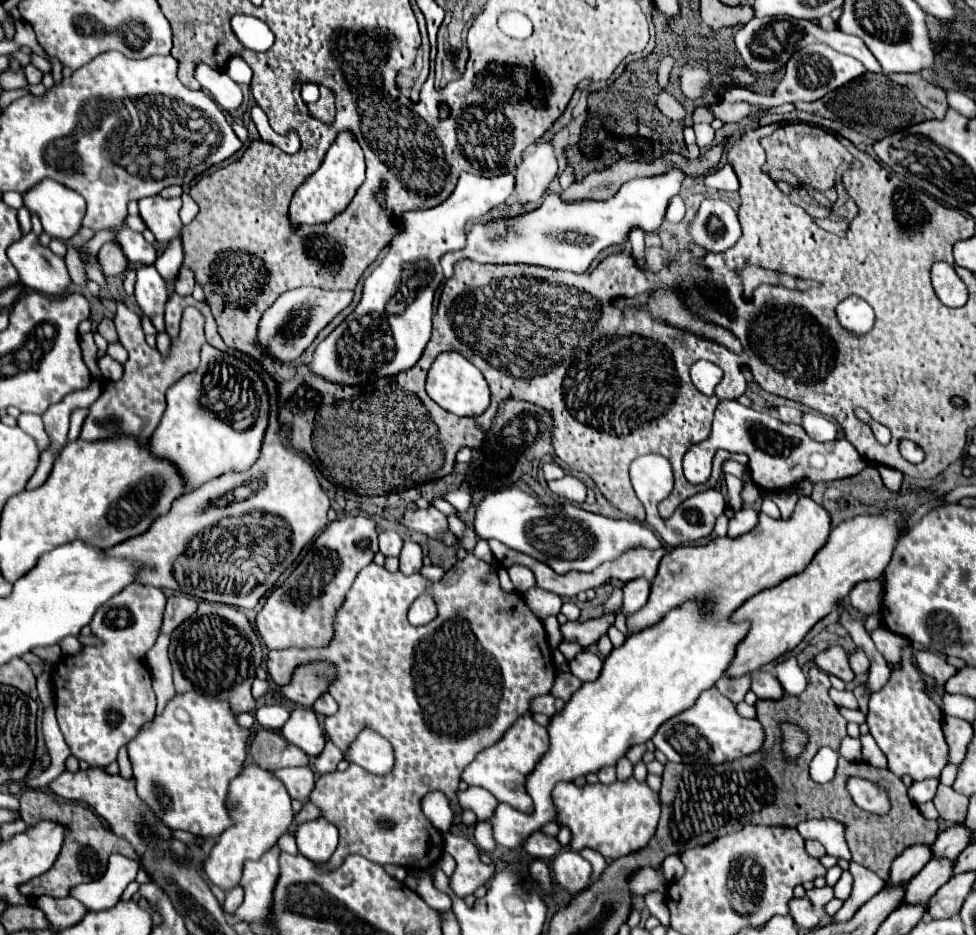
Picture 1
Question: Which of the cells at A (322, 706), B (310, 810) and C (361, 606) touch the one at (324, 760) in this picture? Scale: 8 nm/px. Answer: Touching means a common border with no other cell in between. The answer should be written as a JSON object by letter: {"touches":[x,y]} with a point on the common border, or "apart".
{"A":"apart","B":"apart","C":{"touches":[336,746]}}

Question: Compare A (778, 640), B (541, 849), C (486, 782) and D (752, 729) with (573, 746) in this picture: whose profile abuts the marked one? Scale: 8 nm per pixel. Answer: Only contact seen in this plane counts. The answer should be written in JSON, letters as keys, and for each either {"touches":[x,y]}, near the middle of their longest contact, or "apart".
{"A":{"touches":[738,641]},"B":{"touches":[529,836]},"C":{"touches":[525,778]},"D":{"touches":[683,710]}}

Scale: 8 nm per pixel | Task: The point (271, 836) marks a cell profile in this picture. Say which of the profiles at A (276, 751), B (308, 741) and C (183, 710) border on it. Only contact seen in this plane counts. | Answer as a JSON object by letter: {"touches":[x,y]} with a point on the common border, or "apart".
{"A":{"touches":[259,766]},"B":"apart","C":{"touches":[226,801]}}

